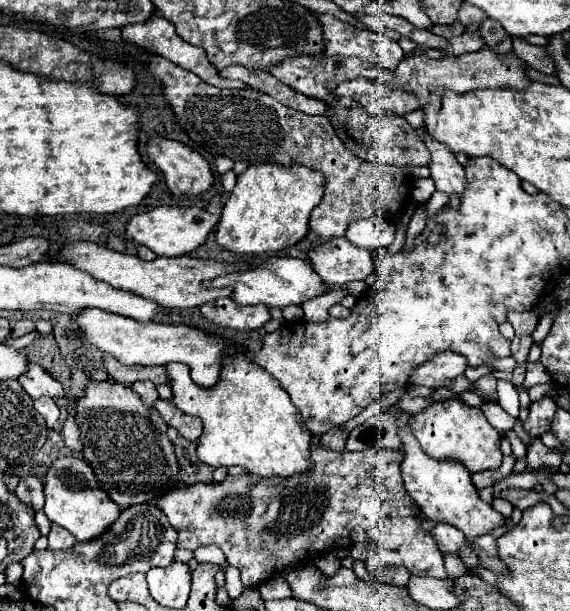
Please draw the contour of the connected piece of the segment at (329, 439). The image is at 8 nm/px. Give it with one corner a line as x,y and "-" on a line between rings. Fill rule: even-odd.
331,429
331,433
323,433
319,437
319,443
325,445
325,447
331,447
331,449
343,449
345,437
347,437
347,433
337,431
337,429

